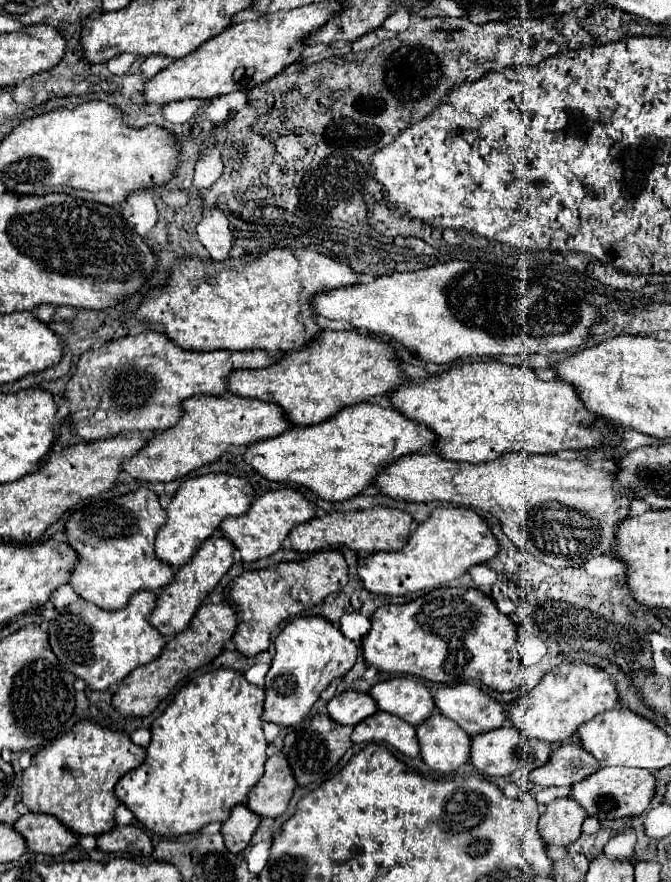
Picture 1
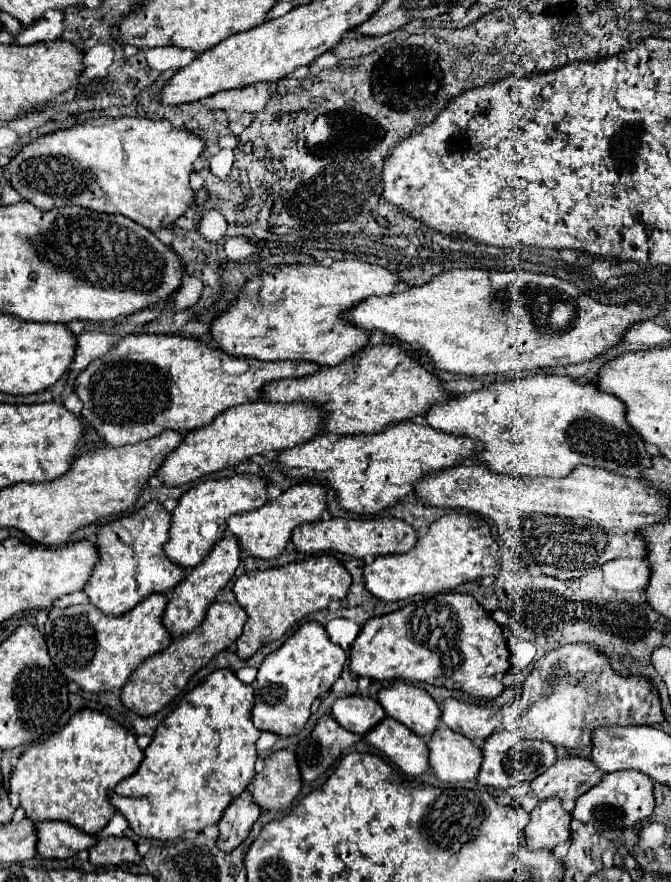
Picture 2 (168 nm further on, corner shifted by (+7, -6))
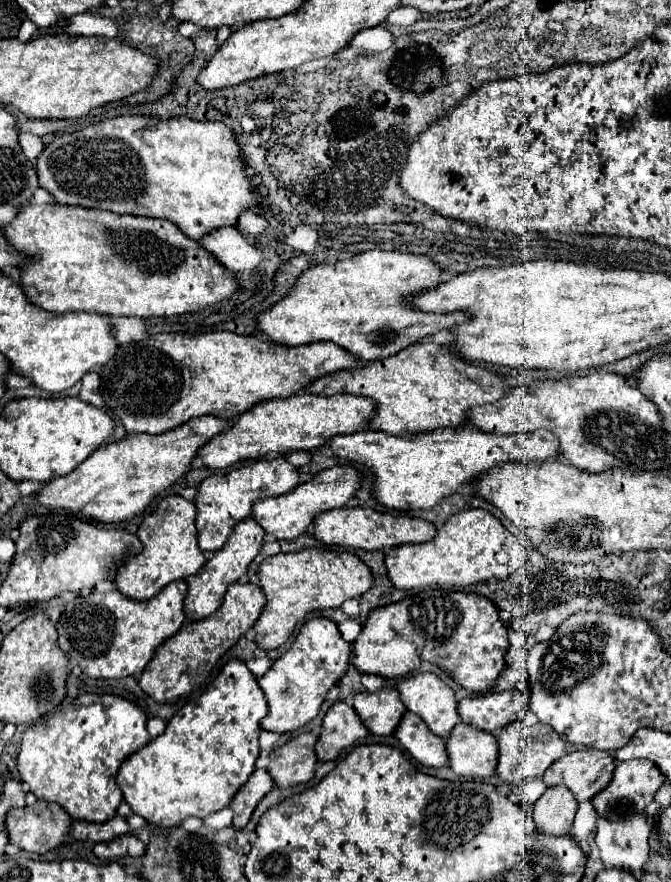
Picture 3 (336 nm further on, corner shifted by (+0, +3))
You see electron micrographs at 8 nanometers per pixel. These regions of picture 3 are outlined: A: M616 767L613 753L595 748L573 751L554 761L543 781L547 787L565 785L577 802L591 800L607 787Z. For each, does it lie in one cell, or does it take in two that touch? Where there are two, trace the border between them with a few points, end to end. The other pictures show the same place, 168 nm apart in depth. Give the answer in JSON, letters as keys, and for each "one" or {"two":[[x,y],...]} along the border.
{"A":"one"}

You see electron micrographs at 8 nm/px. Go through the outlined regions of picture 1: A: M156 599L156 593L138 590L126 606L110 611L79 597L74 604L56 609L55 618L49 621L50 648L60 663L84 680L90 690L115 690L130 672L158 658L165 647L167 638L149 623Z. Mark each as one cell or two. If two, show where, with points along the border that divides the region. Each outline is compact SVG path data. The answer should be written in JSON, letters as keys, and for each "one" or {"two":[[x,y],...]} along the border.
{"A":"one"}

